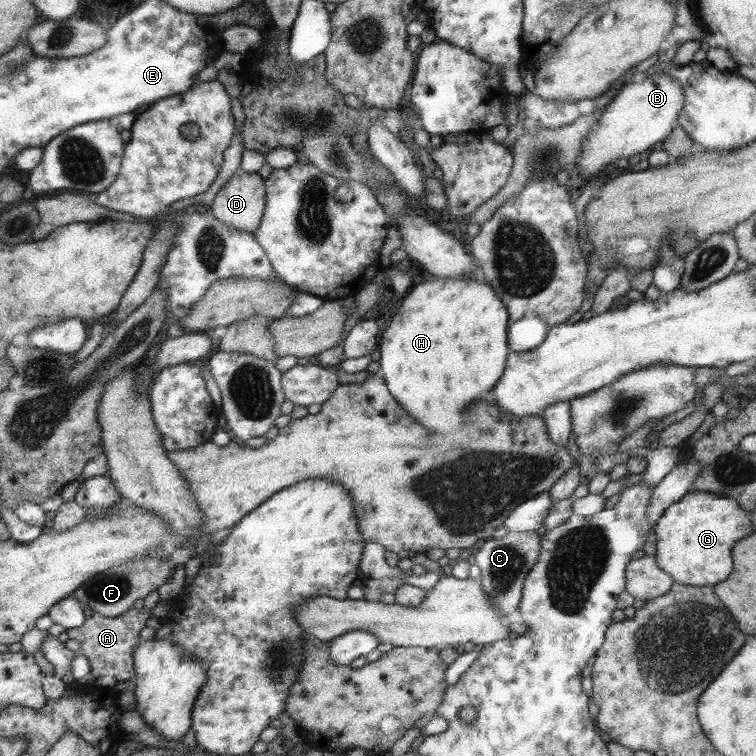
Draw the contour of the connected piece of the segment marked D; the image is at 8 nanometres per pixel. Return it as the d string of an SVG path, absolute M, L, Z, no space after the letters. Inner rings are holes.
M241 172L232 175L221 186L211 202L209 212L229 227L255 232L266 209L264 179L257 173Z

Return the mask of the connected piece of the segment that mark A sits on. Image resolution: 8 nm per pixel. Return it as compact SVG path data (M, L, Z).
M149 604L142 608L131 607L125 614L113 618L105 618L97 612L85 619L79 628L66 629L68 638L77 640L79 647L75 654L83 656L89 664L90 675L93 677L111 676L118 682L134 678L133 646L139 642L139 630L145 626L145 620L151 617Z

